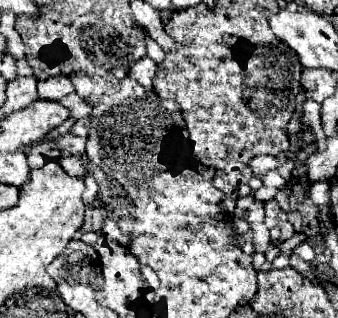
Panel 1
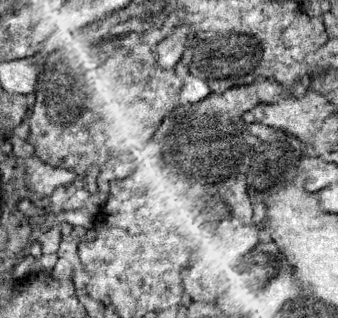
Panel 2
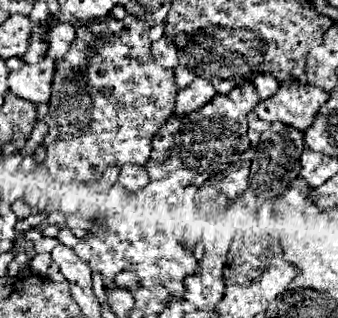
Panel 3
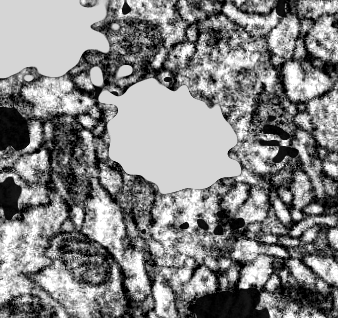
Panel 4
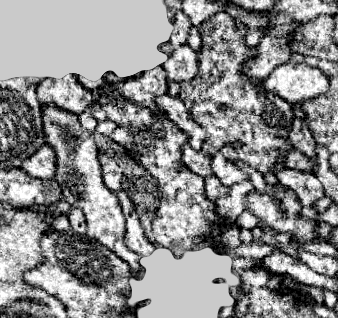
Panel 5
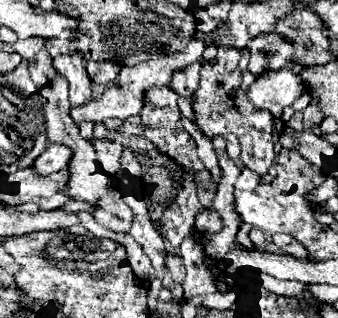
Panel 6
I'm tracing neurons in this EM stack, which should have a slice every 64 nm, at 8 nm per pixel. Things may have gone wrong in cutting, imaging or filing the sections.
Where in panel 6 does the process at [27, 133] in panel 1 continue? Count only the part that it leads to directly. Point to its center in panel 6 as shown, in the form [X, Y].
[74, 67]

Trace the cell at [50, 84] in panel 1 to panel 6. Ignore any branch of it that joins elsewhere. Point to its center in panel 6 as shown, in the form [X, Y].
[101, 73]

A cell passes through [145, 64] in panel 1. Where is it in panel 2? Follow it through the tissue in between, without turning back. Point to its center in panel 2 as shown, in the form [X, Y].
[192, 91]

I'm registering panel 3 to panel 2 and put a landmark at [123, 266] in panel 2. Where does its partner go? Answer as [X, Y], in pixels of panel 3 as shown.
[120, 267]

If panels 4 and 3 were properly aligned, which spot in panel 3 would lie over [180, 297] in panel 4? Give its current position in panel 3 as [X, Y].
[152, 294]

